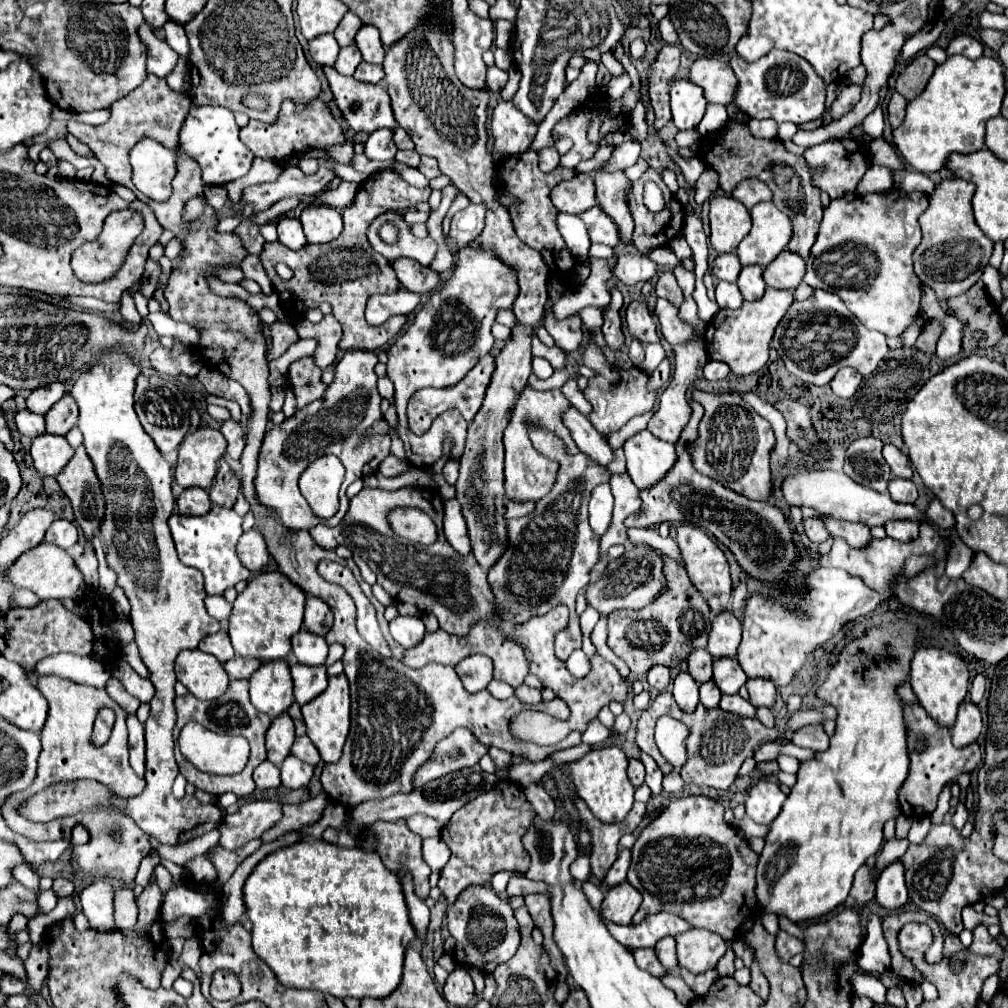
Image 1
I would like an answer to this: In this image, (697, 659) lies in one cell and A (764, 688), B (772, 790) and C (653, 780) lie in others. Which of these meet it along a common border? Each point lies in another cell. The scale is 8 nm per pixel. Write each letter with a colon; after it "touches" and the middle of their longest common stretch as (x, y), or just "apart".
A: apart
B: apart
C: apart

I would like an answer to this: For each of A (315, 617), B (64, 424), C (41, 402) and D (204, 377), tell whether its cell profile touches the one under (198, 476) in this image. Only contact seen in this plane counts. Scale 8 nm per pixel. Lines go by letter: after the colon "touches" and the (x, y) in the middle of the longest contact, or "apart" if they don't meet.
A: apart
B: apart
C: apart
D: apart

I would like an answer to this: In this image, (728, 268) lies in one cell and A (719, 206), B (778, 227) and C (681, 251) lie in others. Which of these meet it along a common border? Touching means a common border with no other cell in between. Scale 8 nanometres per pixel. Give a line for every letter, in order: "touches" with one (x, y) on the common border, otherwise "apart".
A: touches (726, 252)
B: touches (738, 259)
C: apart

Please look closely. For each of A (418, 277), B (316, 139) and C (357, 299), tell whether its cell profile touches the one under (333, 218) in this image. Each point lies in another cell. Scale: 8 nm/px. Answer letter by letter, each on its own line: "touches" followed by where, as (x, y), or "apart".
A: apart
B: apart
C: touches (333, 239)

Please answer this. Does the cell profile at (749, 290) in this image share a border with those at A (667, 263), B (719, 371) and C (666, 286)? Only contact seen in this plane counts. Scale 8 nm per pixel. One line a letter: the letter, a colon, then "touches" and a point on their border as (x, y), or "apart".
A: apart
B: apart
C: apart

